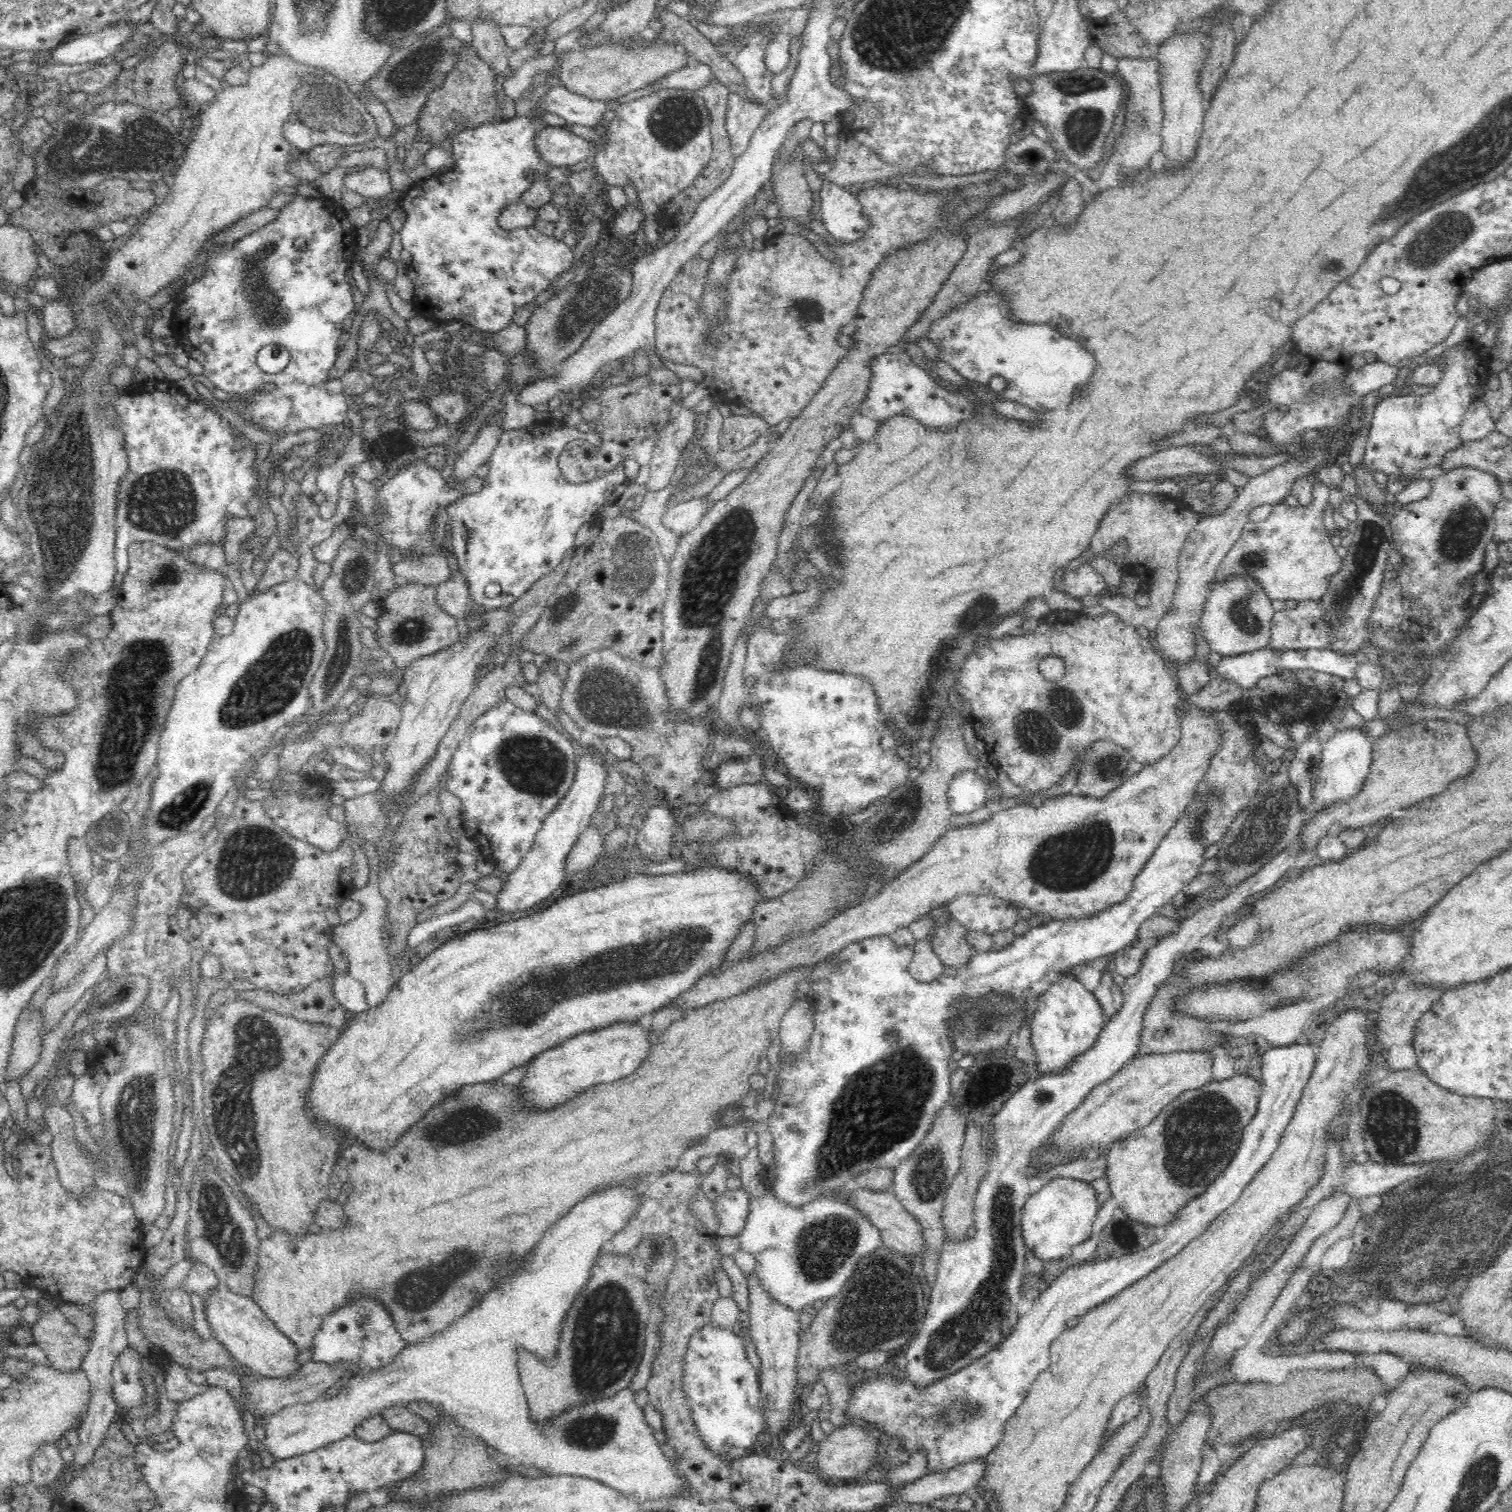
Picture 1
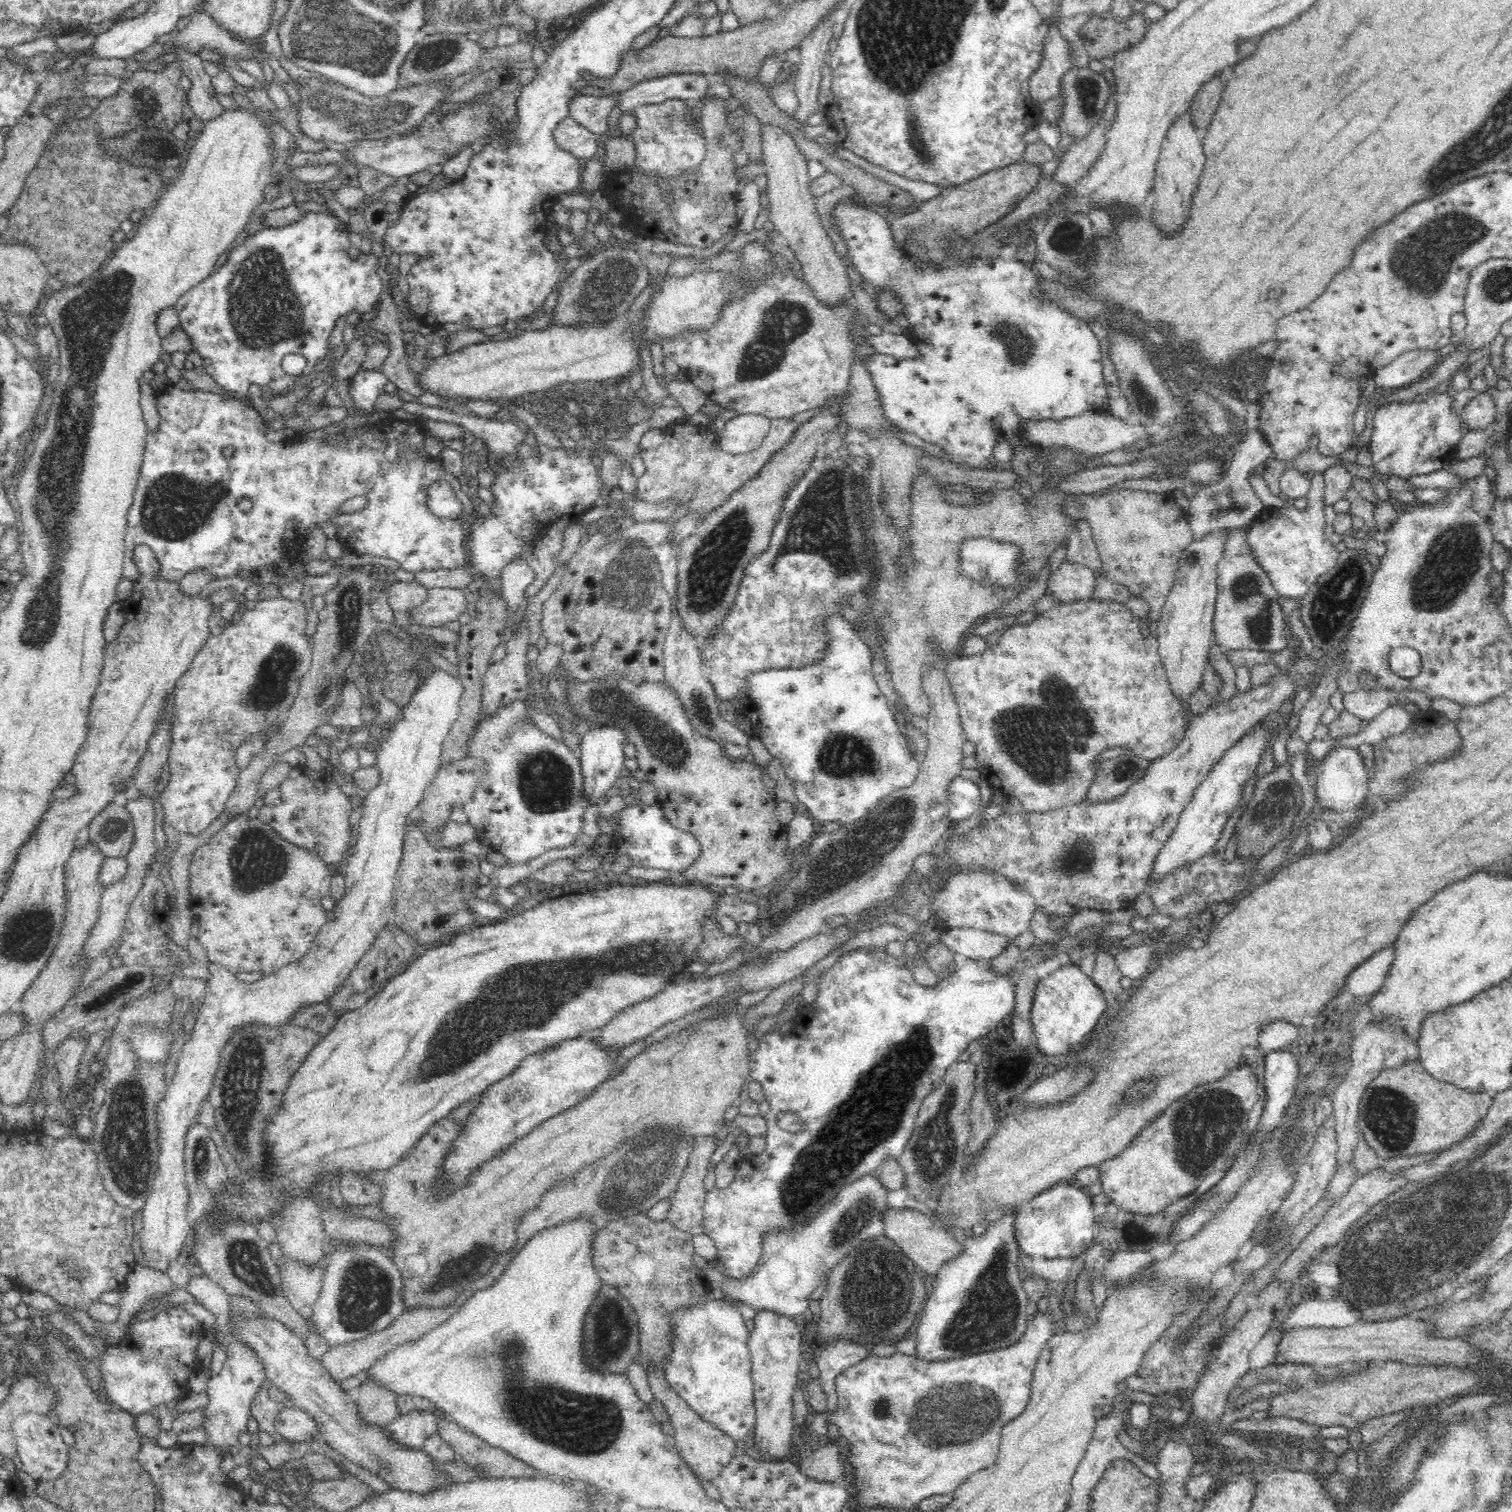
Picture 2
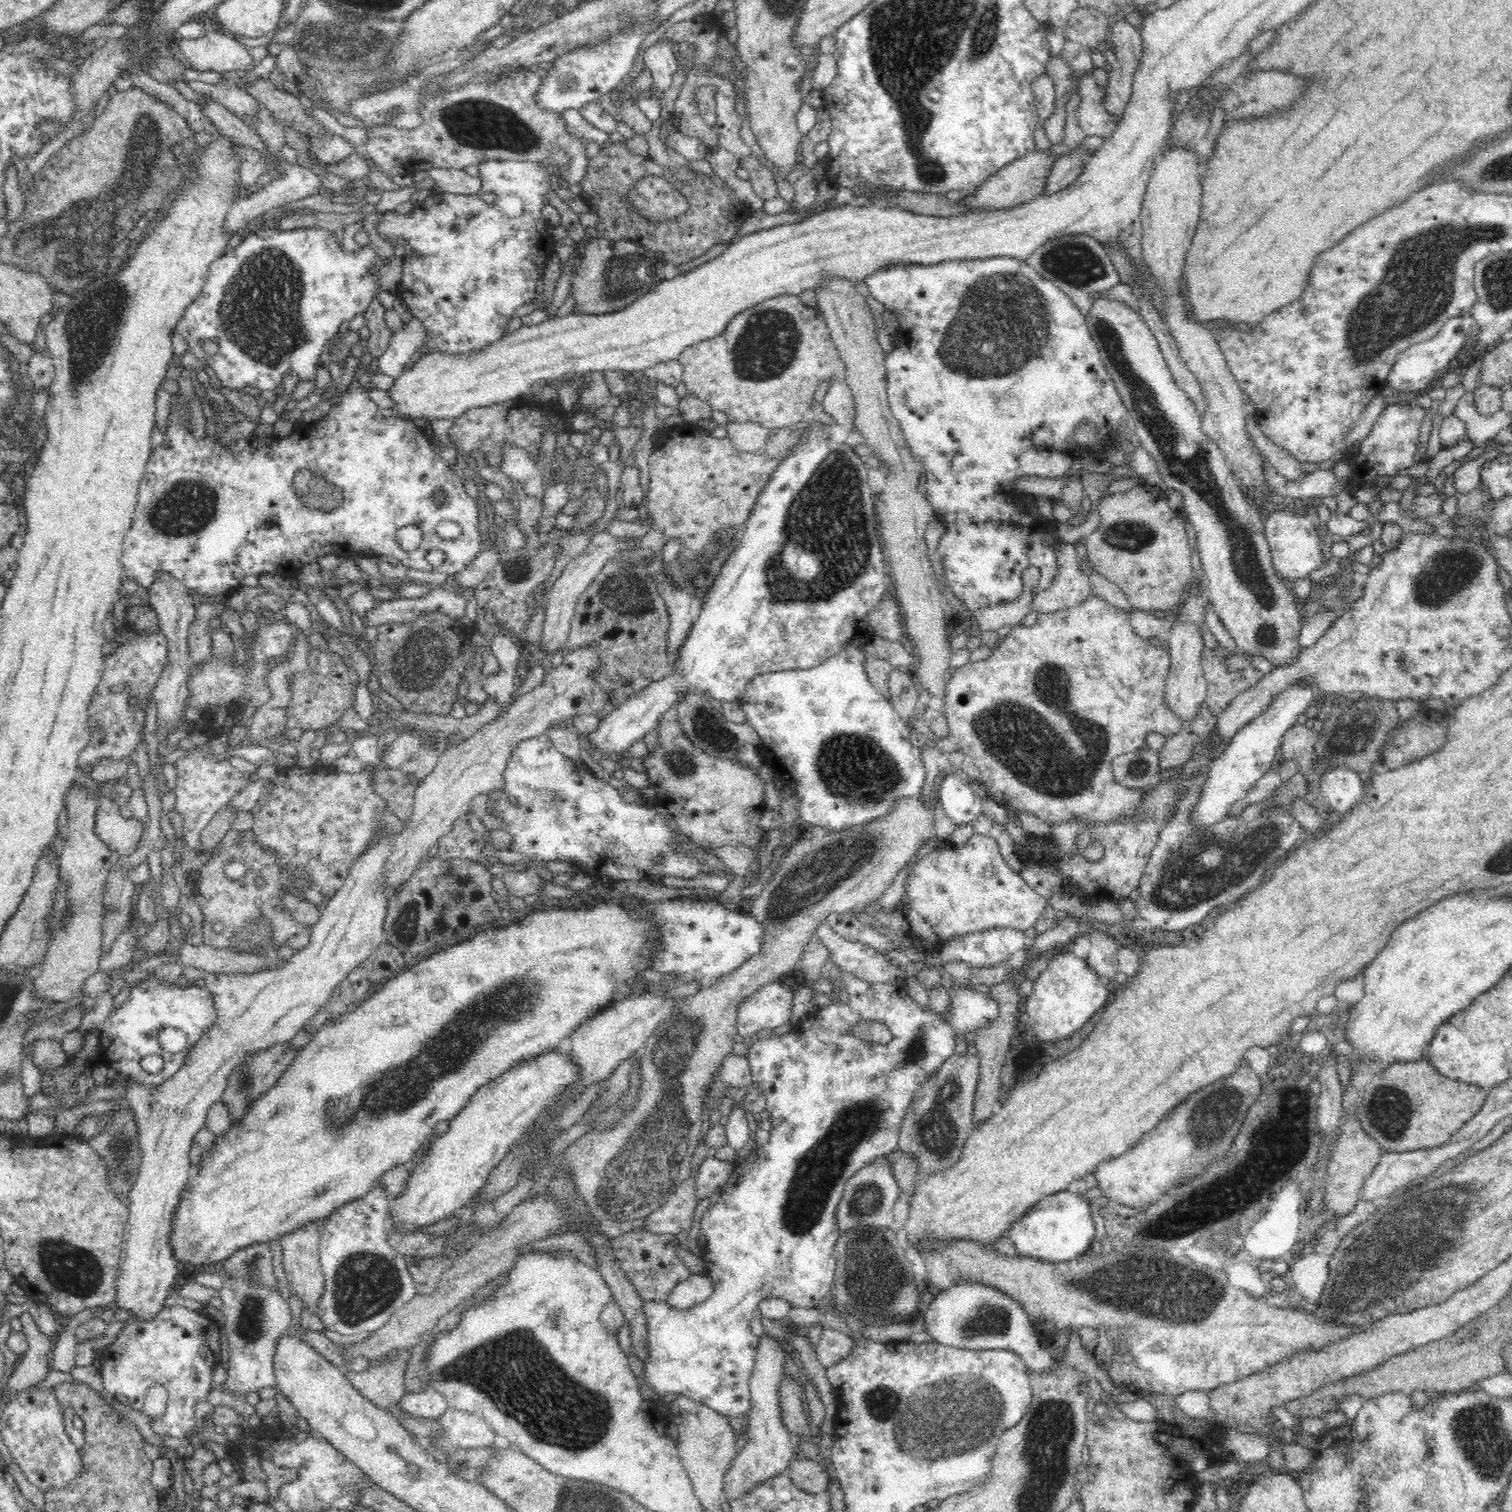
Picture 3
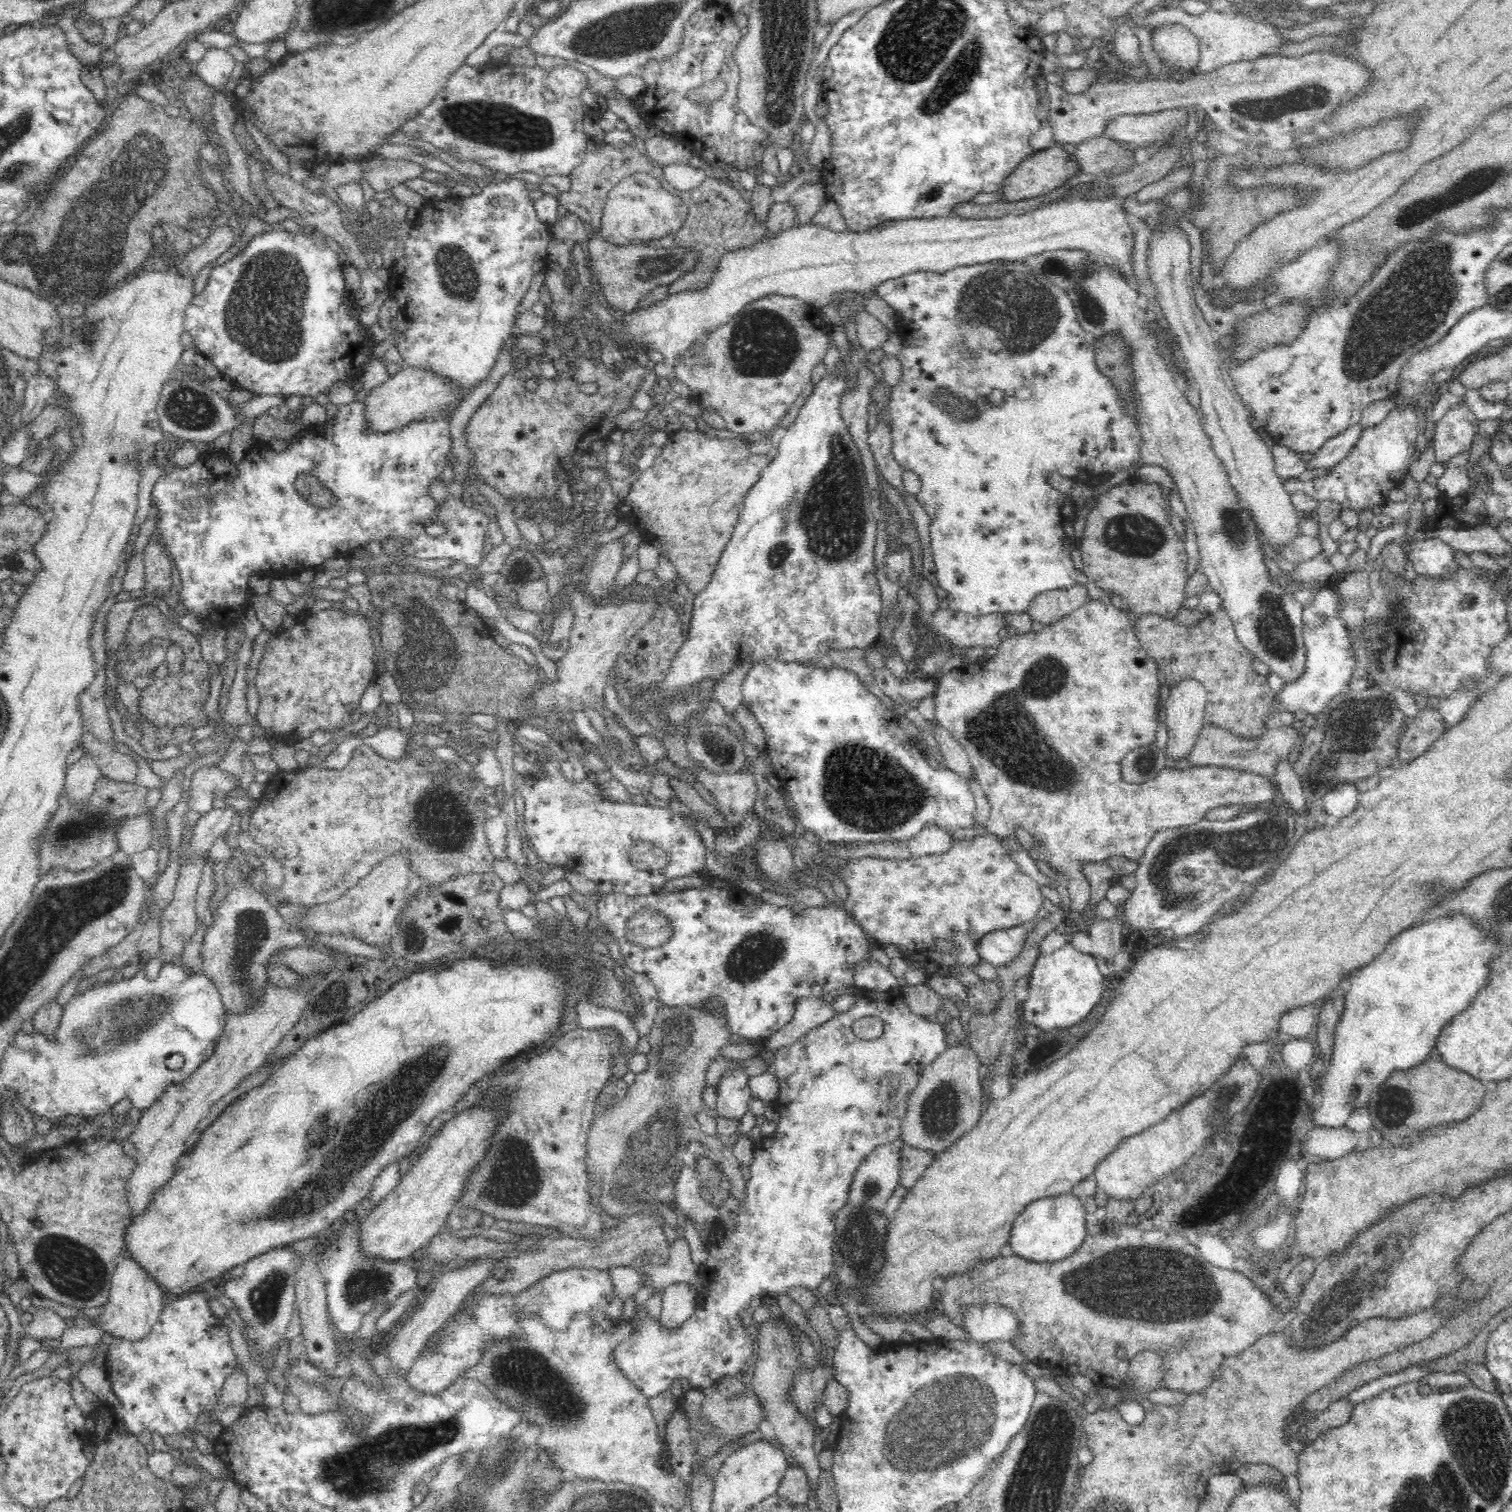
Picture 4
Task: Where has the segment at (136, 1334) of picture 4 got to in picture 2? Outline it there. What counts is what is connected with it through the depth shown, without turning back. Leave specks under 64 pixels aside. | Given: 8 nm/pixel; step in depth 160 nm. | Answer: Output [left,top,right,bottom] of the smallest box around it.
[141,667,464,1271]

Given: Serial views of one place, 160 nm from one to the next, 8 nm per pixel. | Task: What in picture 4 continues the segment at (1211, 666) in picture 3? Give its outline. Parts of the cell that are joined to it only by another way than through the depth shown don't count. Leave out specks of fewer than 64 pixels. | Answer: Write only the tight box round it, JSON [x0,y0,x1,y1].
[1133,606,1275,739]

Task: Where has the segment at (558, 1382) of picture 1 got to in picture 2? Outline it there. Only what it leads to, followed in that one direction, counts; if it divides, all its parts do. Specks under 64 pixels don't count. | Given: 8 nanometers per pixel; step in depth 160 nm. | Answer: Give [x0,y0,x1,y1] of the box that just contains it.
[584,1284,639,1374]

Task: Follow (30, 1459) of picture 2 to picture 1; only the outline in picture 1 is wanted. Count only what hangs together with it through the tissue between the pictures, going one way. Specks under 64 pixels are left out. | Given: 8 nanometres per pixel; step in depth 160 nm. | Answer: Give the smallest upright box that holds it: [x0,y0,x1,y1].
[31,1444,65,1487]

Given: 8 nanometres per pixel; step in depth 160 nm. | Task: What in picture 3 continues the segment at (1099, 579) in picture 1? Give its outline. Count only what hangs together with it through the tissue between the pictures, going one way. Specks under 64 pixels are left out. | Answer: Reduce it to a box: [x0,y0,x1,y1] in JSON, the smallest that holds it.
[1032,543,1093,618]

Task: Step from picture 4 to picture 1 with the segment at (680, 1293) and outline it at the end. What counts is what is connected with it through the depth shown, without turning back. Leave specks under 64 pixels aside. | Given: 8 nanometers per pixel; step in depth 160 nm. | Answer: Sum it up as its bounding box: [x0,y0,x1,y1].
[714,1147,884,1311]

